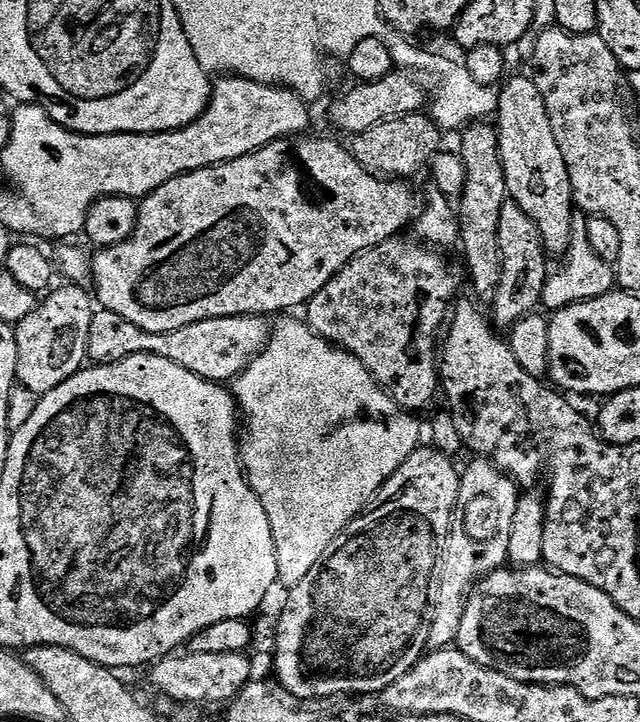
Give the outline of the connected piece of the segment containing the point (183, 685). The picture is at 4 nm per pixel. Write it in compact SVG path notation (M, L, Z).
M185 651L183 654L165 656L151 665L152 684L167 698L177 704L221 704L227 705L249 687L253 679L251 655L243 652L230 654L198 654Z

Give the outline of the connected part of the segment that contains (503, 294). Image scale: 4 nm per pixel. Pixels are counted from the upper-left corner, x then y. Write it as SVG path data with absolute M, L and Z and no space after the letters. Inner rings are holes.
M515 202L502 206L502 219L498 222L498 246L502 250L502 282L498 284L496 297L490 302L490 316L497 329L511 330L519 320L533 315L541 307L544 287L550 275L550 257L544 251L538 226L534 226L530 214L526 214L526 210Z

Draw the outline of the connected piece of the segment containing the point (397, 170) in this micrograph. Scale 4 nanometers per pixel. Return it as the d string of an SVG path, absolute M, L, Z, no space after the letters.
M419 111L378 122L378 126L370 126L370 130L355 133L351 137L350 147L367 172L381 178L412 178L408 176L422 171L423 168L425 171L437 152L441 151L440 136L442 129L431 115Z

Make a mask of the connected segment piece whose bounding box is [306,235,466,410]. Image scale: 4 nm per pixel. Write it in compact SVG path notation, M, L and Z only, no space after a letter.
M403 235L393 236L392 239L366 250L361 256L355 256L337 276L330 278L330 282L326 282L326 286L322 286L322 290L318 290L318 294L314 294L312 301L306 305L306 313L308 312L306 323L316 335L321 336L324 340L335 342L339 347L347 348L350 356L356 356L360 359L366 366L366 370L370 370L372 379L378 381L381 388L388 395L394 397L401 408L417 410L416 408L426 407L435 396L438 396L438 341L441 339L442 329L449 319L450 305L461 295L460 287L463 284L465 287L466 272L461 265L459 268L458 265L451 264L444 257L447 255L441 254L435 247L429 246L416 238L411 238L412 240L404 239Z

